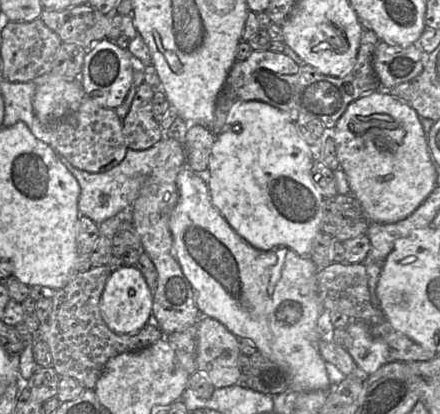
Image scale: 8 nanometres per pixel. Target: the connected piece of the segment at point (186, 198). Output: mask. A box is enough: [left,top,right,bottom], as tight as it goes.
[169,167,332,392]

